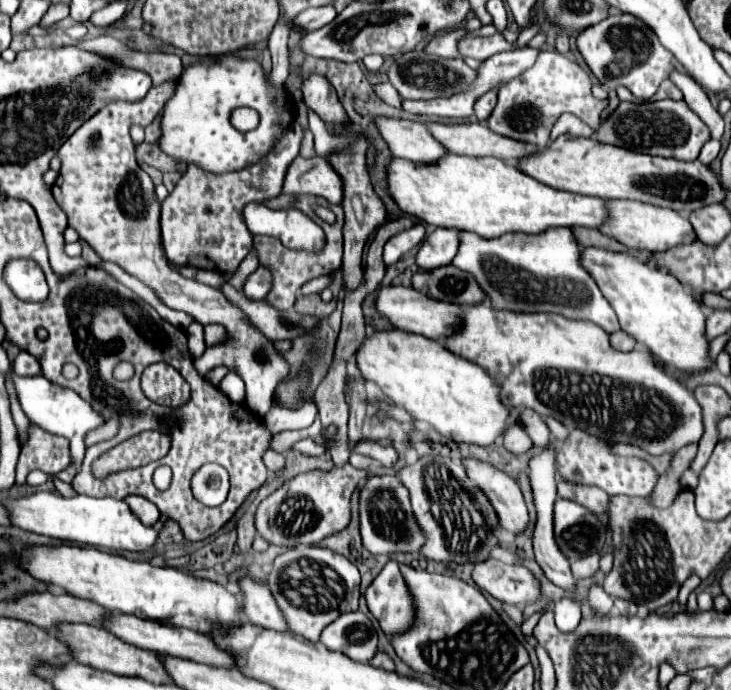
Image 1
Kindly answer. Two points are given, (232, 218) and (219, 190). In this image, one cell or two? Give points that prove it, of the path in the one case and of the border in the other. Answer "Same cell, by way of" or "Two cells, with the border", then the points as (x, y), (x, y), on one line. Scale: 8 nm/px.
Same cell, by way of (227, 204)

